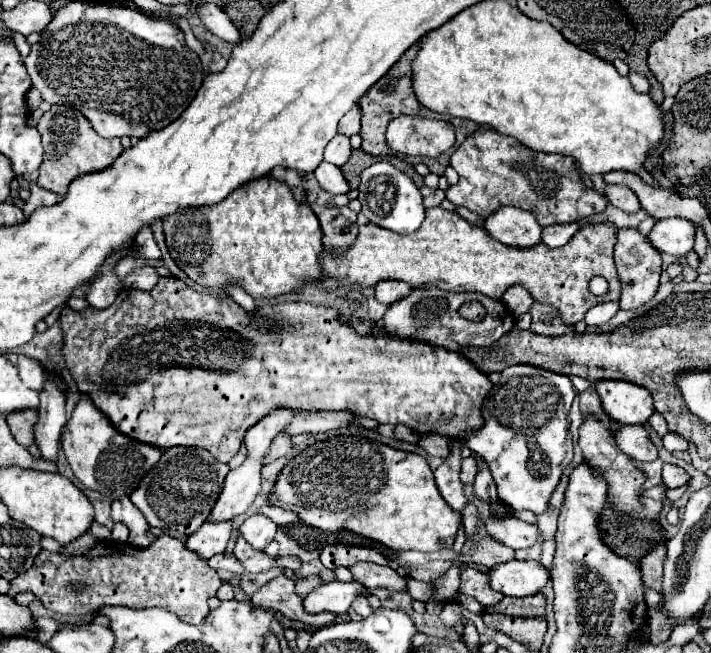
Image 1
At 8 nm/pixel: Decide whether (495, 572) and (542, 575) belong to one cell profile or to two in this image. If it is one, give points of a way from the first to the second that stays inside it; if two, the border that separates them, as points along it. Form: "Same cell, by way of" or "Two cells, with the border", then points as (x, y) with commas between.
Same cell, by way of (518, 567)

